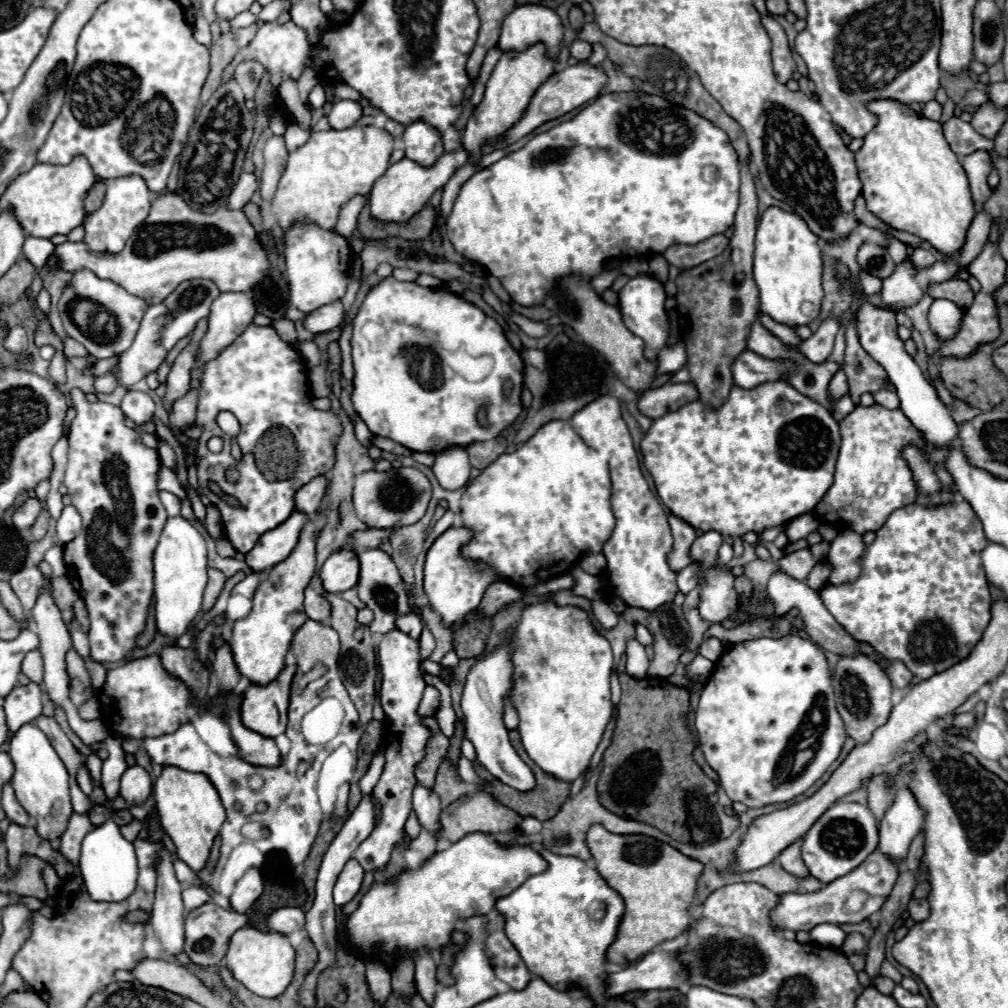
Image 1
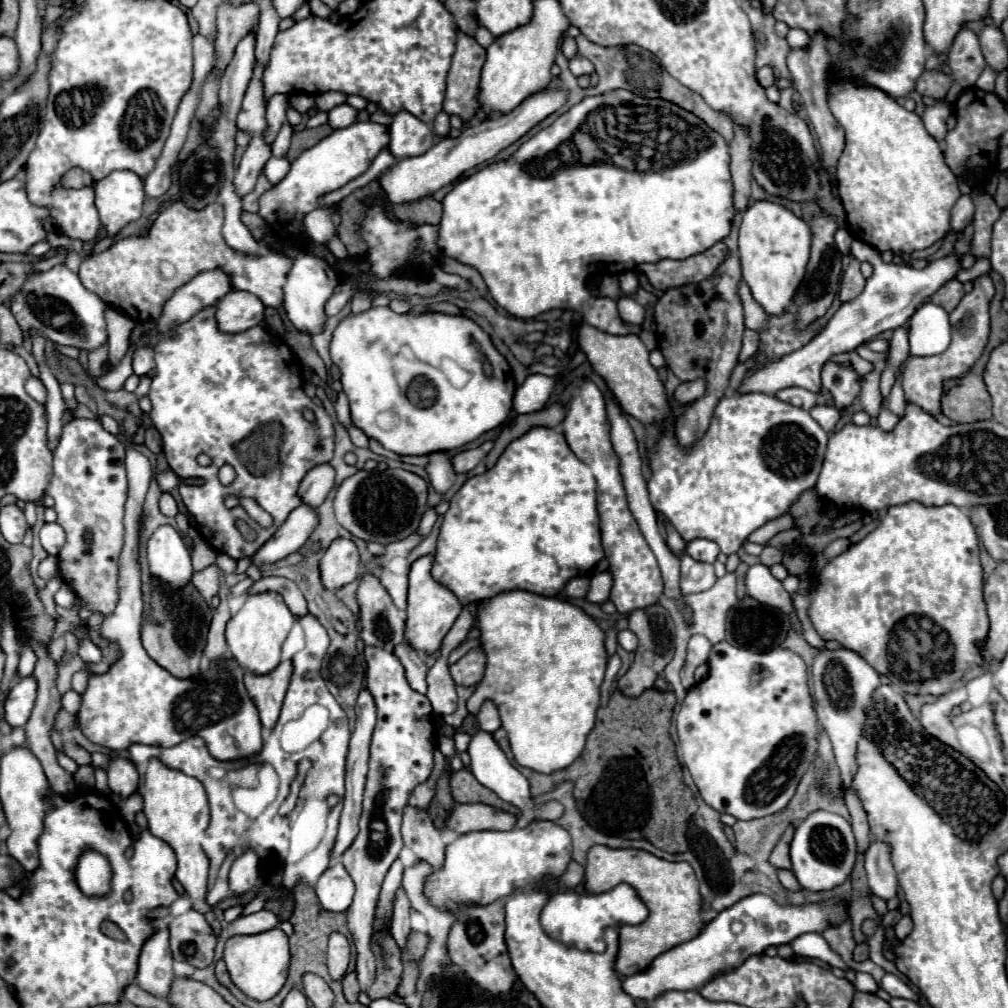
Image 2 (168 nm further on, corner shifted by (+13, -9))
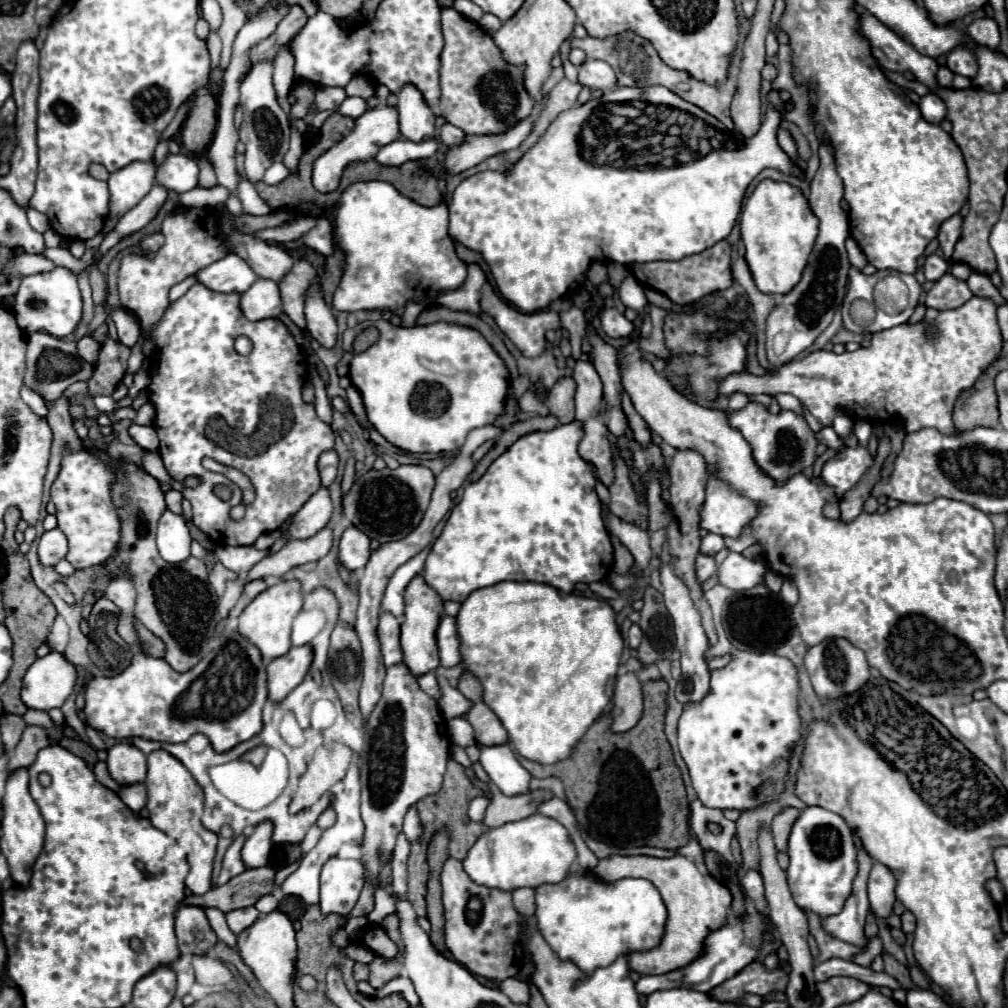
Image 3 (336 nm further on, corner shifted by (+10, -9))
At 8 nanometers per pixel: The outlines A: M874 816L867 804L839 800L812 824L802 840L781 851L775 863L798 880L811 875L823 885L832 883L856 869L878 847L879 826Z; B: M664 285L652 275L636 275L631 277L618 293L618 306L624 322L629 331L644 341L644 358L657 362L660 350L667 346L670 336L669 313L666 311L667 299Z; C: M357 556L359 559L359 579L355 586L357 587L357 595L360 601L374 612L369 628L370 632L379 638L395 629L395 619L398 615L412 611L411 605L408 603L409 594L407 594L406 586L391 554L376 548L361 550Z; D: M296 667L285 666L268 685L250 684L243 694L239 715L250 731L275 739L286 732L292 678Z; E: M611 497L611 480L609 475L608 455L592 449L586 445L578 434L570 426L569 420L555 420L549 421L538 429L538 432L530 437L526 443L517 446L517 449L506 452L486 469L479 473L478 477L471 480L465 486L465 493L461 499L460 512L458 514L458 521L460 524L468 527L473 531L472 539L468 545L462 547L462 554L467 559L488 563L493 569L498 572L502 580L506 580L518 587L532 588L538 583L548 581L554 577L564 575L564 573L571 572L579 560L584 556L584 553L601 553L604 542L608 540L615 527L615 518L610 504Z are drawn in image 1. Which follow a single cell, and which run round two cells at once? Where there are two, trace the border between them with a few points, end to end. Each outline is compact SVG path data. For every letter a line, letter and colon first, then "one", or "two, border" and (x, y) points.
A: two, border (801, 840), (801, 861), (810, 874)
B: one
C: one
D: one
E: one

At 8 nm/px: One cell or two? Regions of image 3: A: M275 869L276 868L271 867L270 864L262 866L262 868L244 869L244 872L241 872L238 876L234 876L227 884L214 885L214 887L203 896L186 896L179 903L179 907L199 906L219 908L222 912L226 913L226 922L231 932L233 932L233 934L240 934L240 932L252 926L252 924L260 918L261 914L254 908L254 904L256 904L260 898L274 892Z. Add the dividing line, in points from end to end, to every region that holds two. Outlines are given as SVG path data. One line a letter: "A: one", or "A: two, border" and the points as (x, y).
A: two, border (253, 906), (248, 905), (231, 909), (226, 913)

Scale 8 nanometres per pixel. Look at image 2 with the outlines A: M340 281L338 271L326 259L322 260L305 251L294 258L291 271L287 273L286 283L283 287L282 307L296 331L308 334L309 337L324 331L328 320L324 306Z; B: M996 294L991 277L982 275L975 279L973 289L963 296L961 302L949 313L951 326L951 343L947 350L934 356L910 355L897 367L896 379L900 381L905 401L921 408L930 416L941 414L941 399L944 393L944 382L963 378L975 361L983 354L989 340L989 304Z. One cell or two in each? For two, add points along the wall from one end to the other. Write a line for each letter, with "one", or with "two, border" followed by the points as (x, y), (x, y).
A: one
B: one

